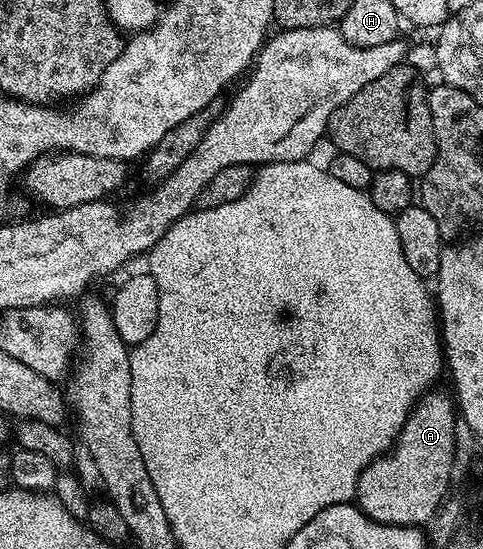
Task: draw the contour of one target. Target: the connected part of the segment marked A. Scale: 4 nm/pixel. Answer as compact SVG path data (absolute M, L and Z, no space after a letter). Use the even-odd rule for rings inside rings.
M436 390L427 392L422 395L420 401L416 403L412 412L409 414L407 421L400 433L397 435L397 439L394 442L393 449L388 453L381 455L370 464L363 473L360 474L359 484L357 485L356 503L362 511L369 518L375 519L379 523L387 523L392 526L425 526L428 525L433 518L436 517L438 510L441 508L444 500L446 499L446 492L448 488L451 488L451 466L454 458L454 424L457 419L457 410L454 401L443 395L435 392Z

